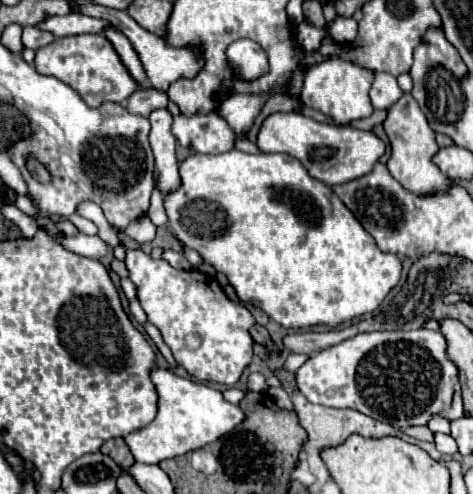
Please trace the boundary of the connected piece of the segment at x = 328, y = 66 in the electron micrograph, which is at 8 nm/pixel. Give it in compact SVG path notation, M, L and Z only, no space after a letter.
M328 59L328 61L308 67L306 77L304 77L304 87L300 93L300 101L306 107L318 109L330 115L336 125L346 125L352 119L364 119L372 115L374 107L368 97L370 85L372 85L372 77L366 77L366 71L362 67L356 67L354 63L348 63L342 59Z

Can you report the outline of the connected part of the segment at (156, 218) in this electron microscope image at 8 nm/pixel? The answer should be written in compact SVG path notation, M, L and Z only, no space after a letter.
M158 185L154 189L154 193L152 193L150 207L148 207L146 215L150 217L150 221L154 225L166 225L166 211L164 211L164 205L162 205L162 191L158 189Z

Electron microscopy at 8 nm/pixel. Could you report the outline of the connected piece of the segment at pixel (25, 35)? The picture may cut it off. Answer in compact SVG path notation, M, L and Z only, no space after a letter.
M26 27L22 31L22 43L28 49L34 49L36 51L36 49L40 49L40 47L52 43L52 41L54 41L54 35L48 35L46 31L40 31L36 27Z

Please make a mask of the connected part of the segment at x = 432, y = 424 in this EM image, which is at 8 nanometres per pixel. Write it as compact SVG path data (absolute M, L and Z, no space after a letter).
M432 415L432 419L428 421L428 427L434 433L450 433L450 421L442 415Z

